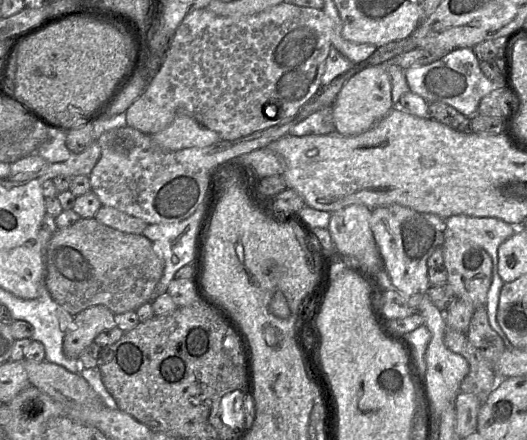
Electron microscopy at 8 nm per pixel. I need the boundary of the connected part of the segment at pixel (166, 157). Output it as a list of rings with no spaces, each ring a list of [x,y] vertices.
[[[357,67],[321,87],[298,112],[293,121],[234,140],[220,140],[207,147],[191,147],[168,151],[158,146],[152,135],[145,134],[128,125],[103,132],[96,142],[101,155],[90,173],[91,192],[108,206],[145,221],[148,225],[176,223],[191,216],[202,204],[212,183],[228,168],[228,160],[250,153],[290,134],[294,125],[311,114],[332,109],[344,83],[359,72]]]

